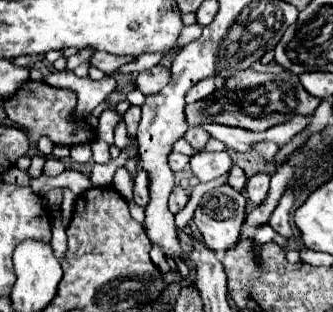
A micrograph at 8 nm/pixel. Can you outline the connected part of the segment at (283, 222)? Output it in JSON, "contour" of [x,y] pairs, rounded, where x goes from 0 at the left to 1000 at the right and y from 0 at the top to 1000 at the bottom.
{"contour":[[[859,609],[853,628],[841,635],[829,673],[817,679],[811,692],[811,724],[853,763],[871,763],[877,756],[877,737],[871,737],[871,667],[877,667],[877,647],[883,647],[883,615],[877,609]]]}

